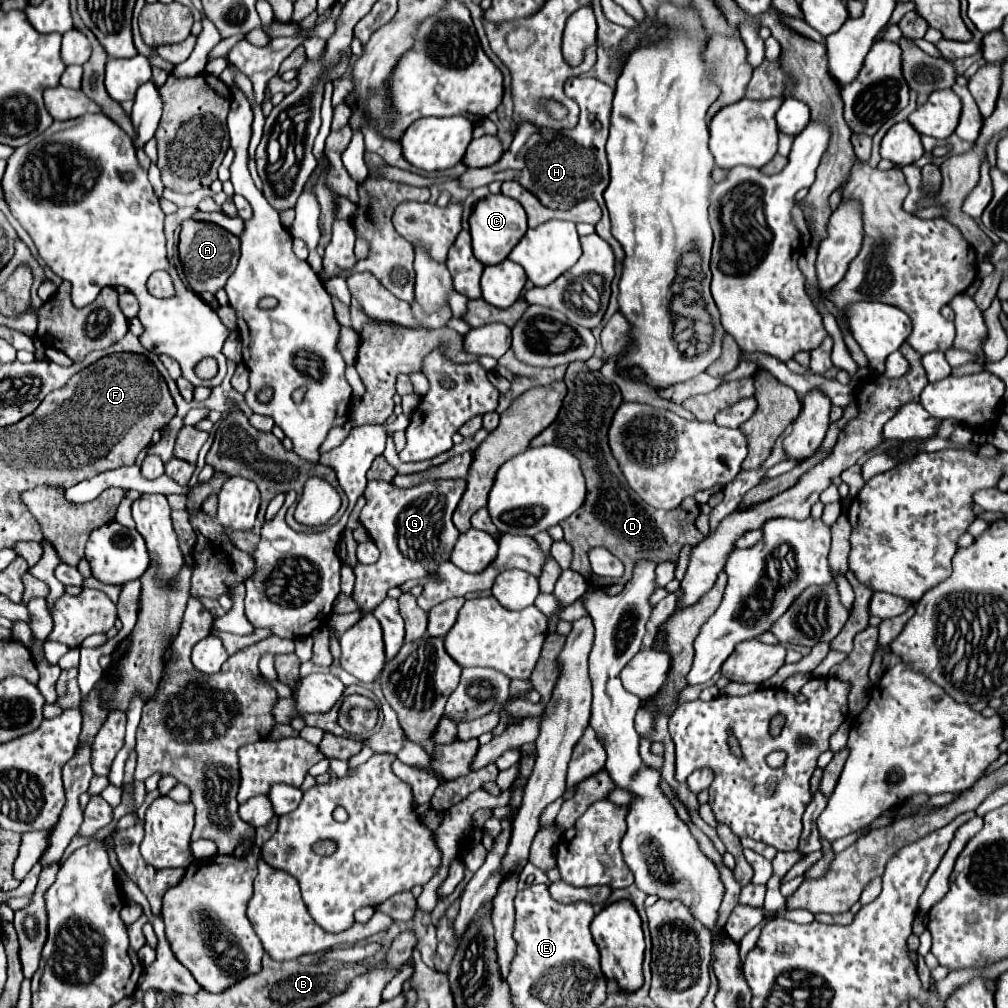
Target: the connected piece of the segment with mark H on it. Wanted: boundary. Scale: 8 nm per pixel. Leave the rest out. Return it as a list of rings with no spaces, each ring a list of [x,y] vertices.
[[[572,77],[566,83],[566,95],[574,99],[580,107],[580,121],[574,129],[550,131],[534,127],[532,123],[520,123],[510,149],[490,167],[472,169],[468,167],[460,177],[458,185],[464,189],[476,189],[490,185],[492,181],[518,181],[524,189],[538,197],[538,201],[550,209],[570,209],[582,199],[596,199],[604,211],[602,221],[596,225],[596,233],[610,243],[616,255],[616,263],[622,265],[624,249],[610,233],[610,217],[604,205],[604,189],[608,187],[608,159],[606,159],[606,139],[610,127],[610,109],[614,89],[594,77]]]

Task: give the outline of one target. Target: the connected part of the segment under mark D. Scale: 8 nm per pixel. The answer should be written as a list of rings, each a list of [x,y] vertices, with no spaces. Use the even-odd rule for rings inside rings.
[[[572,361],[568,365],[564,381],[568,393],[564,397],[562,411],[548,429],[544,429],[538,437],[532,439],[530,447],[548,443],[560,445],[574,453],[582,463],[582,473],[588,487],[586,503],[582,509],[578,509],[574,515],[560,523],[566,543],[570,543],[570,547],[574,549],[574,559],[570,567],[580,575],[586,575],[584,579],[590,585],[606,587],[612,583],[626,583],[632,577],[634,563],[642,557],[654,559],[658,563],[670,559],[676,561],[684,543],[694,545],[704,539],[704,535],[698,533],[698,529],[694,527],[694,521],[698,517],[698,503],[693,497],[687,497],[674,511],[654,509],[644,503],[626,483],[626,477],[622,475],[618,461],[614,459],[608,445],[608,427],[612,423],[614,411],[622,405],[622,393],[618,385],[606,381],[600,371],[588,369],[582,361]],[[592,547],[606,547],[610,553],[614,553],[624,563],[624,575],[620,579],[596,575],[588,563],[588,549]]]

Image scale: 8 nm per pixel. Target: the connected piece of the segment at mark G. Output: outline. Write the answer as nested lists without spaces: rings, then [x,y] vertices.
[[[446,479],[446,481],[428,481],[412,489],[398,489],[392,483],[386,481],[368,481],[364,497],[366,505],[360,513],[360,523],[366,527],[370,533],[372,541],[380,549],[380,559],[374,565],[356,565],[356,583],[354,583],[354,593],[352,599],[358,603],[360,613],[372,613],[382,599],[386,599],[388,589],[398,587],[406,583],[408,579],[422,579],[424,575],[432,573],[438,569],[440,561],[450,559],[450,551],[454,549],[454,543],[458,541],[458,529],[452,523],[452,513],[466,489],[464,479]]]

